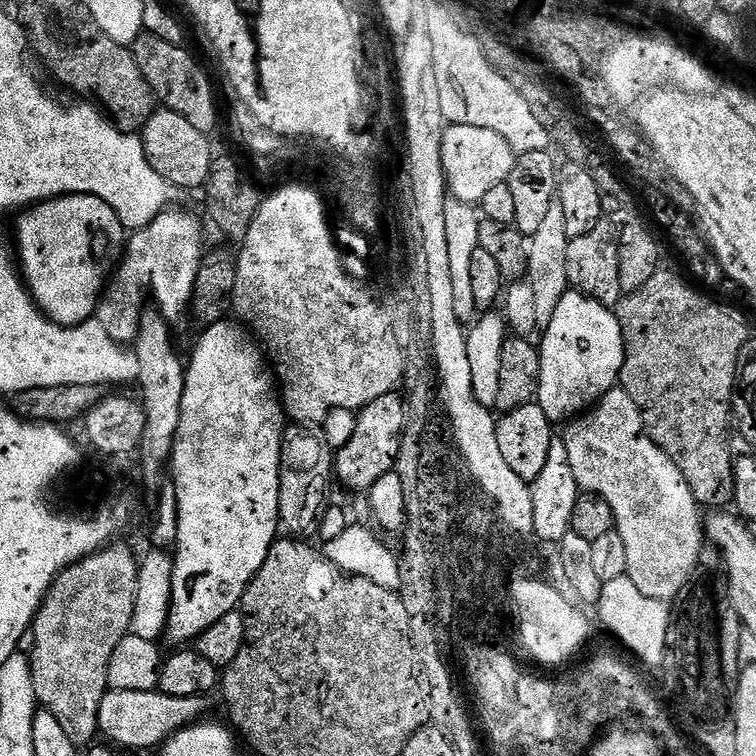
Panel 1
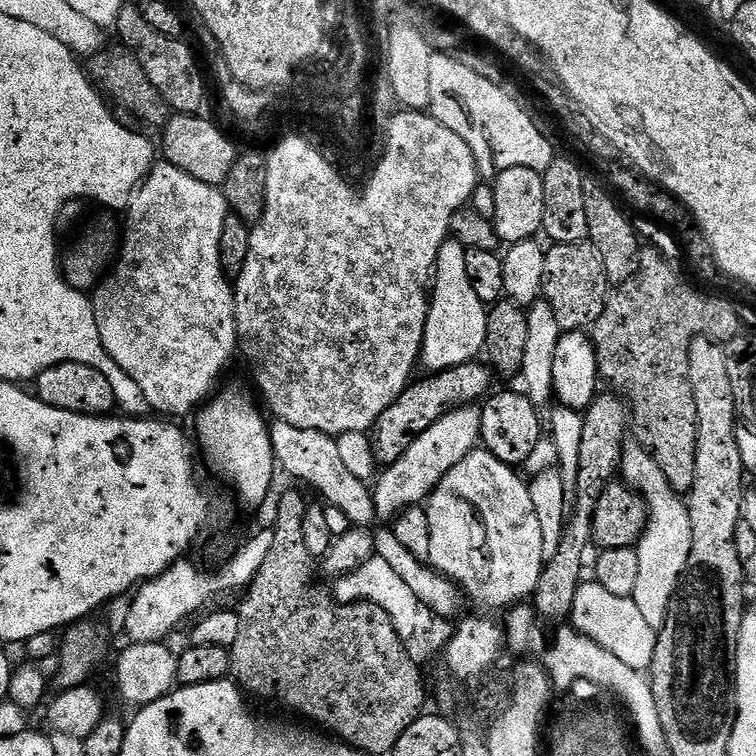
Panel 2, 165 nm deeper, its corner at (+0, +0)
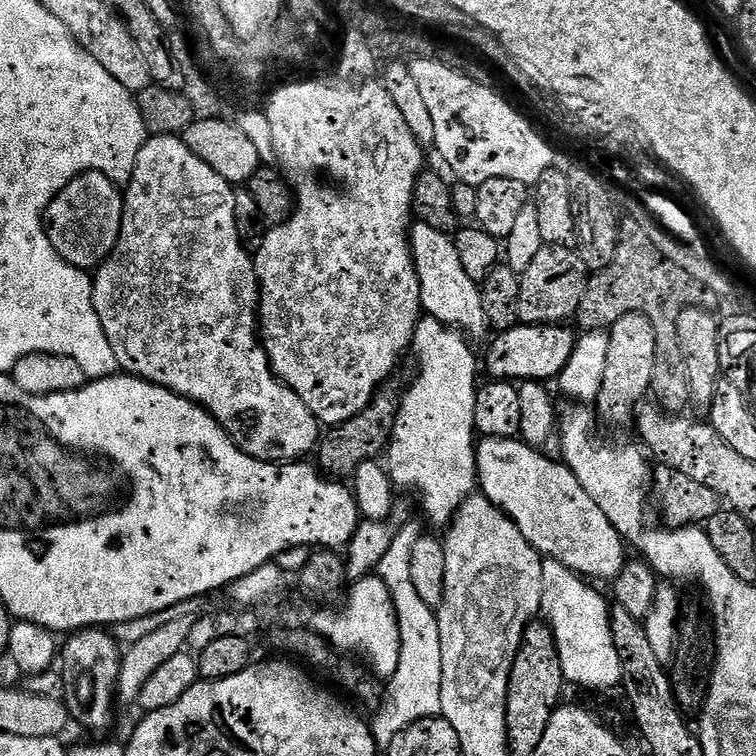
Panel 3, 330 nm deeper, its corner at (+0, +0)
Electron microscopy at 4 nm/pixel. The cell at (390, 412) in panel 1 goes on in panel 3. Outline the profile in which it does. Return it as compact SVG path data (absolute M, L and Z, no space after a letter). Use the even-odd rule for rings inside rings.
M521 322L495 338L488 348L488 372L492 380L552 382L570 362L578 336L568 326Z

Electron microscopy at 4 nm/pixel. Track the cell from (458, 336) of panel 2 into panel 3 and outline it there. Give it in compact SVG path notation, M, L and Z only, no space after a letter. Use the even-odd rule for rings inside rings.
M425 315L416 327L412 348L420 369L408 389L403 389L400 409L394 422L392 441L386 453L386 471L397 489L409 488L420 495L424 516L432 524L451 524L456 512L478 488L476 475L476 352L471 348L469 337L461 329L438 322Z

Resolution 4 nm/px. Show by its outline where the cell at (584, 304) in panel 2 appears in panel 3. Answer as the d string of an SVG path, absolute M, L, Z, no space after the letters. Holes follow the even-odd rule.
M546 246L520 278L520 315L534 324L563 325L575 317L588 289L590 273L576 248Z

